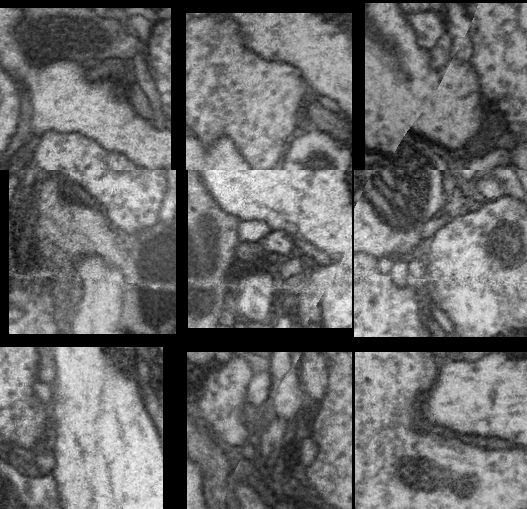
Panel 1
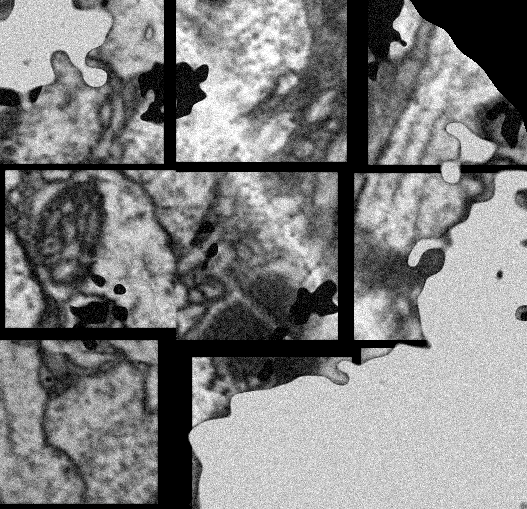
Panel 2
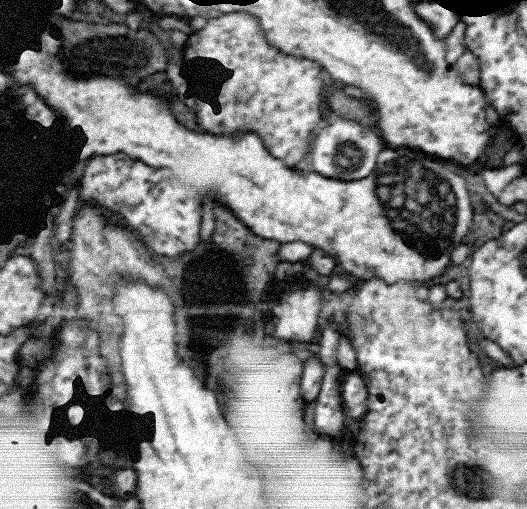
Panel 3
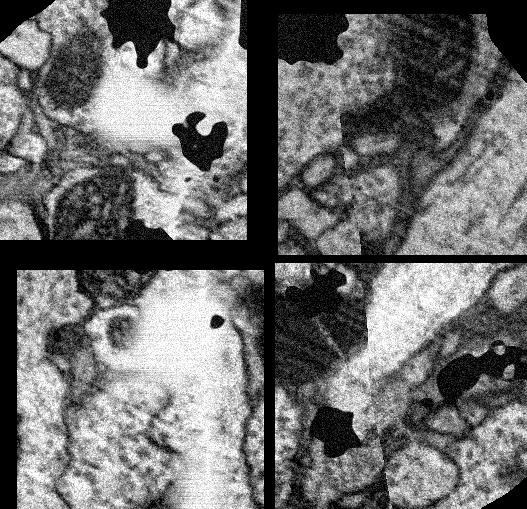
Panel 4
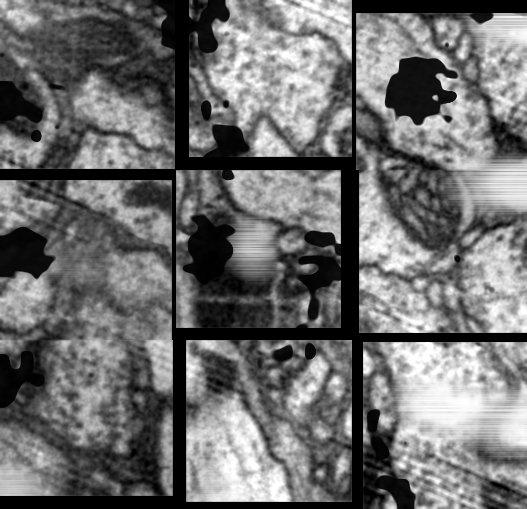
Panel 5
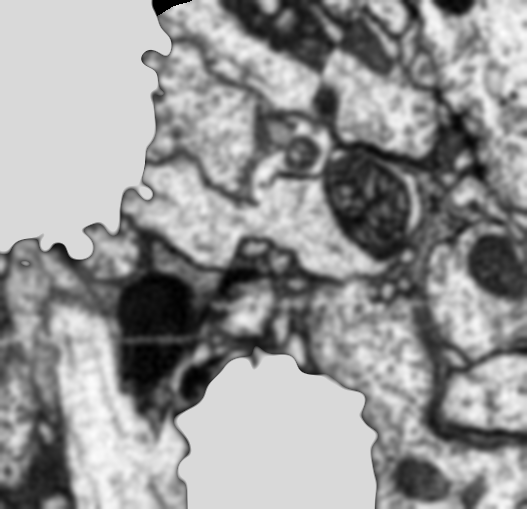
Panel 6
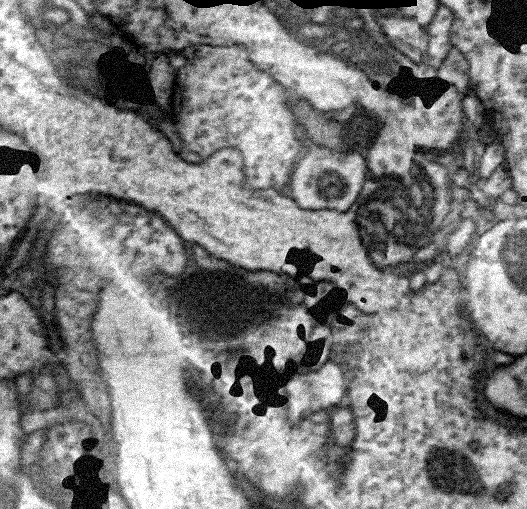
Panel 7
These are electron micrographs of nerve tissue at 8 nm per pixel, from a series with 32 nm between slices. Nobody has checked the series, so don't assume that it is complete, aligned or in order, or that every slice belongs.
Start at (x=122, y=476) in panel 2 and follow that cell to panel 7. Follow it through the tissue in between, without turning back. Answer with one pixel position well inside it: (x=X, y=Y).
(x=220, y=101)

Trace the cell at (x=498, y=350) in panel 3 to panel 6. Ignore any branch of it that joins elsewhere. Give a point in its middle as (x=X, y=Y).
(x=456, y=360)

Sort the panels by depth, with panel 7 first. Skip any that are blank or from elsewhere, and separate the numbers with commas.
7, 4, 6, 3, 1, 5, 2

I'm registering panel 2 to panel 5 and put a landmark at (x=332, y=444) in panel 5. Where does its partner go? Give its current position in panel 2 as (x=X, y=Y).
(x=306, y=138)

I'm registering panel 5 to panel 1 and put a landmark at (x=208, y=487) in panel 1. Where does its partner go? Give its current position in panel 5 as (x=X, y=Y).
(x=294, y=484)

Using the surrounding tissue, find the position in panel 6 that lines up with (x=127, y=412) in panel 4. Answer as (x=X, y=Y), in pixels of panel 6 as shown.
(x=218, y=144)

